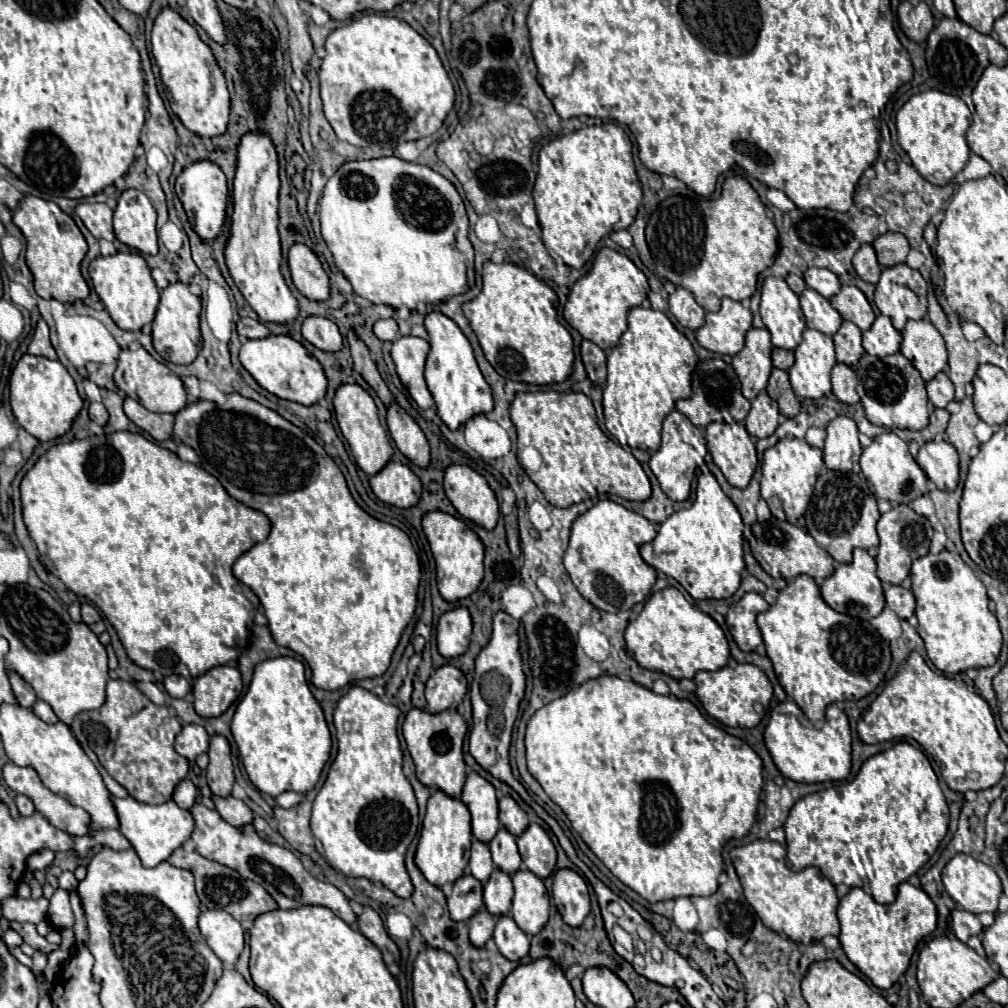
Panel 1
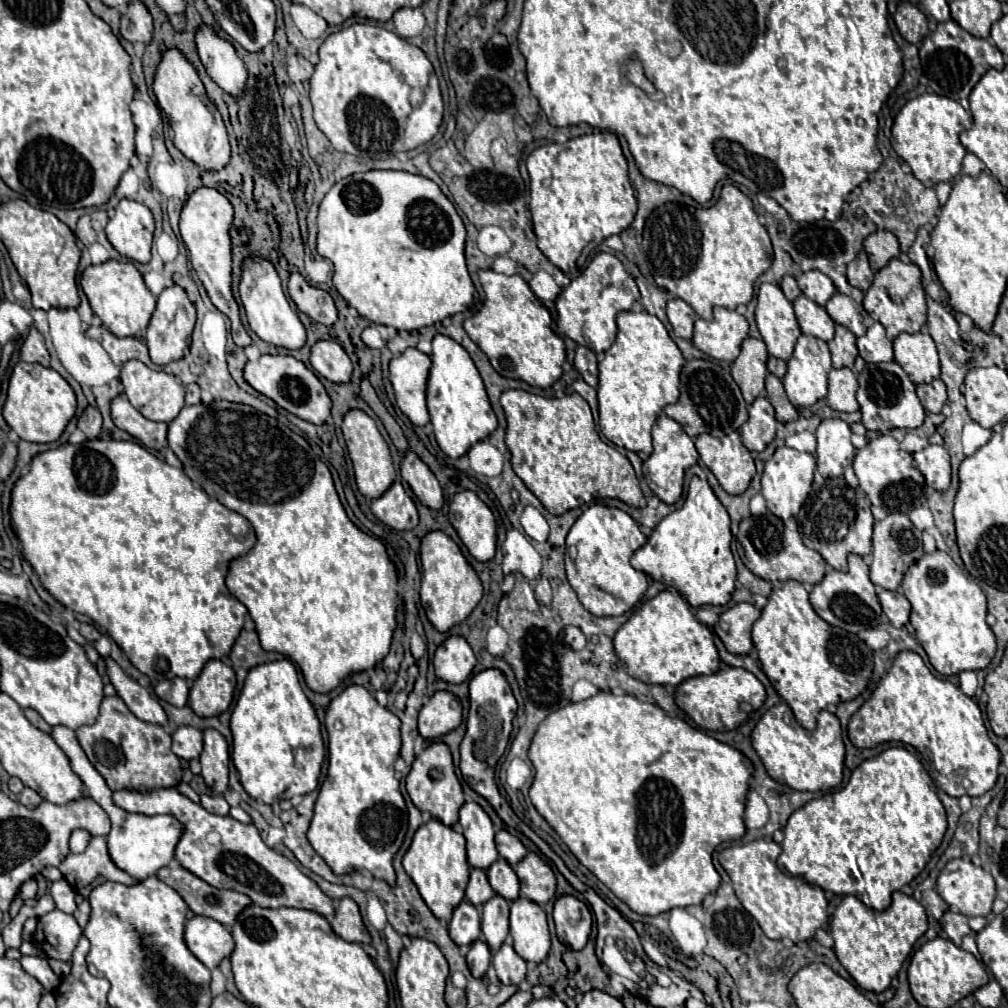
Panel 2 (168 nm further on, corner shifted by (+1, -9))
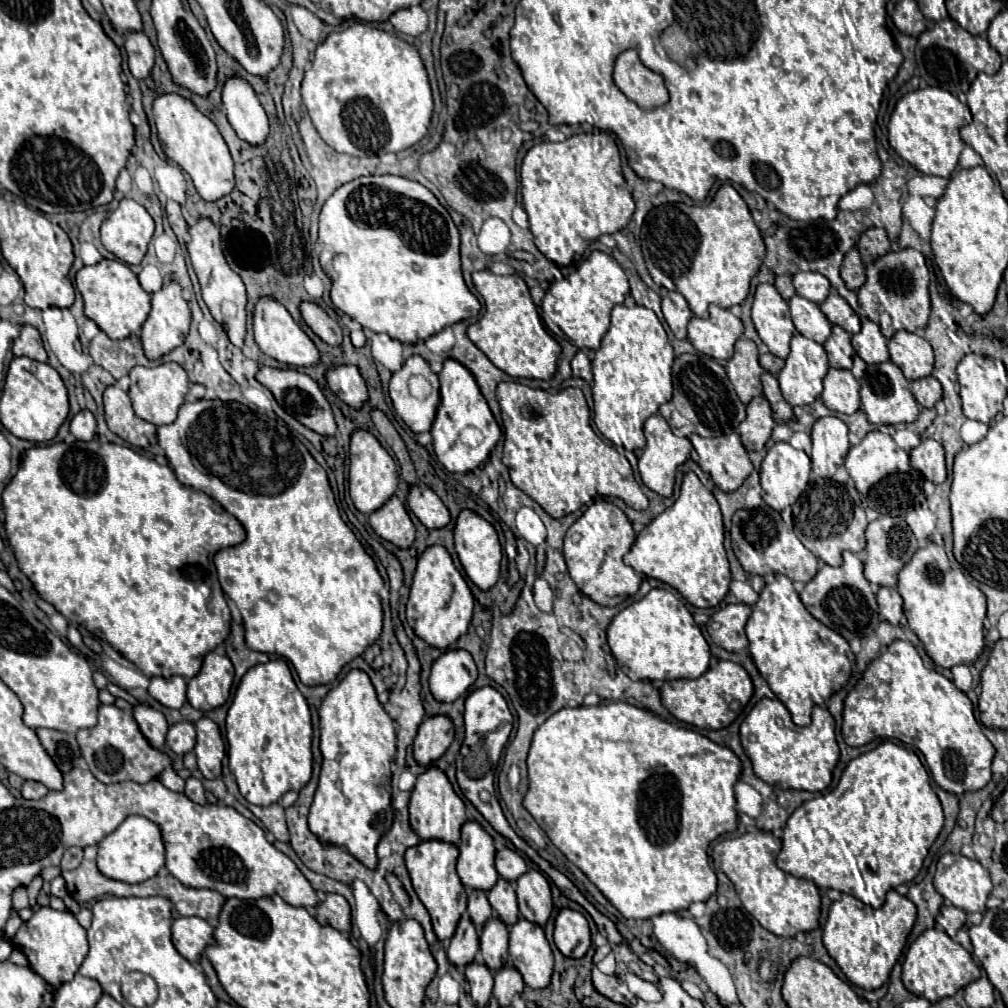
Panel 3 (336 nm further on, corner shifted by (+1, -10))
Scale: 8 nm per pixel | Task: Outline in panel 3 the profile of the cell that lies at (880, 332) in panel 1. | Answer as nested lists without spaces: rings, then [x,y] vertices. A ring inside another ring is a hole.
[[[863,320],[861,332],[851,338],[855,352],[859,358],[863,358],[867,364],[879,364],[889,360],[889,350],[887,350],[887,338],[881,334],[879,324],[871,320]]]

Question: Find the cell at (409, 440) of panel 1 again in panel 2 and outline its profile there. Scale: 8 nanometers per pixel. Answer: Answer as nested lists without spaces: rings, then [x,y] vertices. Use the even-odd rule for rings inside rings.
[[[409,451],[403,457],[401,463],[401,477],[409,483],[415,497],[429,509],[441,509],[443,507],[443,491],[439,487],[439,481],[431,473],[431,469],[413,453]]]

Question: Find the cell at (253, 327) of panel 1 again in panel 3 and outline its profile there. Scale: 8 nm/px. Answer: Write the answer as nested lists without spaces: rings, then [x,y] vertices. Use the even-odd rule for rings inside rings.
[[[203,216],[199,218],[193,226],[189,226],[189,236],[191,240],[187,242],[187,252],[191,256],[191,264],[193,270],[197,274],[197,280],[201,284],[201,294],[205,304],[209,306],[213,318],[225,328],[229,340],[235,346],[243,346],[243,338],[245,338],[245,304],[247,304],[247,296],[245,296],[245,288],[243,288],[243,280],[239,280],[239,276],[229,268],[223,250],[221,250],[221,232],[219,232],[219,224],[215,224],[211,218]]]

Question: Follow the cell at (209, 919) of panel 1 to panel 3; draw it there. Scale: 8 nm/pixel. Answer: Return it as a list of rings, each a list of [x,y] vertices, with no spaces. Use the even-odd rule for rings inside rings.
[[[177,918],[173,920],[173,944],[181,956],[199,964],[207,946],[215,944],[213,926],[203,918]]]

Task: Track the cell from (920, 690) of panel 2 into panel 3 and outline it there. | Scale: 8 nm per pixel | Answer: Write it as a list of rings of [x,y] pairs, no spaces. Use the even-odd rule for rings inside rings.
[[[895,640],[887,652],[869,664],[845,700],[841,732],[849,746],[889,738],[919,748],[933,780],[951,794],[981,790],[991,780],[995,748],[981,732],[971,700],[943,674],[925,668],[911,642]]]

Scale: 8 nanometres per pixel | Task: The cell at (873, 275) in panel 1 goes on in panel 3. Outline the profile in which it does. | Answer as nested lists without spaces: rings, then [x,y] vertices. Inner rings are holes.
[[[853,248],[851,252],[847,252],[847,256],[843,258],[841,276],[843,276],[843,282],[847,284],[849,290],[859,290],[865,284],[865,280],[867,280],[865,266],[861,262],[861,256],[859,256],[857,248]]]

